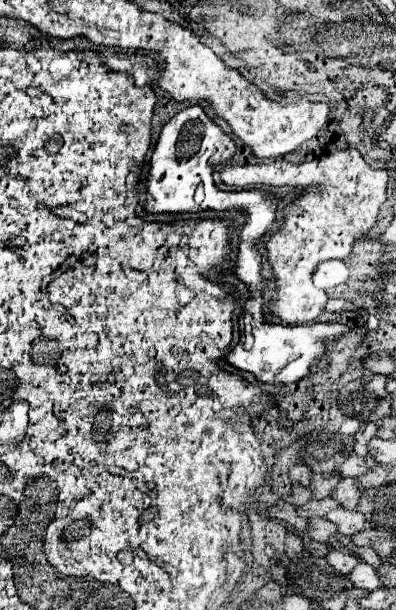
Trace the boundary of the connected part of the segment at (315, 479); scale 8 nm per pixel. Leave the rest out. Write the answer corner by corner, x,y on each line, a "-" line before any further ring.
314,473
312,479
310,479
312,497
314,497
314,499
324,499
324,497
328,497
340,479
342,479
342,477
336,475
336,473
332,473
332,475
328,475
328,473
326,473
326,475
316,475
316,473

